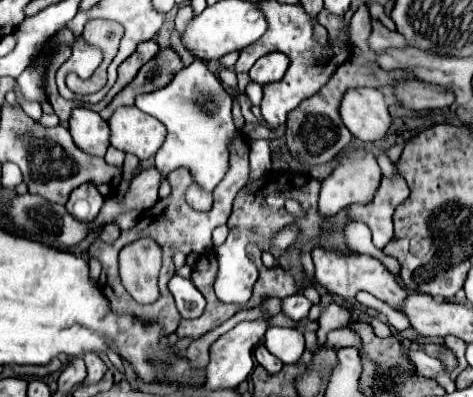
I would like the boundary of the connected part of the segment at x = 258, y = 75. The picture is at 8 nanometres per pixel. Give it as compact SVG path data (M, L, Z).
M284 53L264 55L250 69L250 79L256 81L256 83L260 83L260 85L274 83L274 81L278 81L286 73L288 63L290 63L290 59Z

